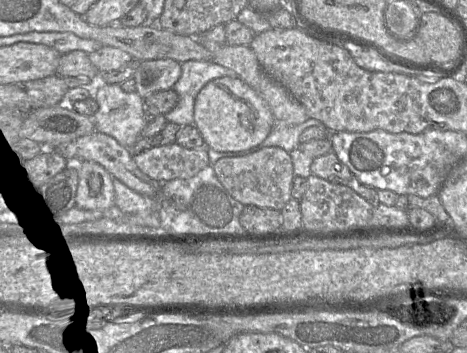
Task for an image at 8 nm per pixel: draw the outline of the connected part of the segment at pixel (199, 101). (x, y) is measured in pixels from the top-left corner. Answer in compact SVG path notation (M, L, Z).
M221 77L208 82L194 103L194 126L204 143L218 152L238 152L261 144L276 120L265 100L242 79Z

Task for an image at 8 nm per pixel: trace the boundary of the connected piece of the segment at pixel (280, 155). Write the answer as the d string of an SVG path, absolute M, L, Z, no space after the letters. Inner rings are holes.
M265 147L239 158L221 158L214 164L214 171L227 192L244 206L281 211L292 198L293 163L290 154L280 147Z

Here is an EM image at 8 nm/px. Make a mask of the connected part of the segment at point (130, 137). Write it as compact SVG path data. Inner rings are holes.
M96 77L93 95L98 104L98 109L93 115L95 131L113 137L125 148L132 148L142 137L142 131L146 127L143 117L143 98L137 92L125 92L120 84L97 85Z

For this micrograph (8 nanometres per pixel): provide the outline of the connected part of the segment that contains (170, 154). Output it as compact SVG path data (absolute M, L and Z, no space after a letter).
M176 142L152 148L133 155L137 167L160 183L188 179L210 165L206 149L187 149Z

